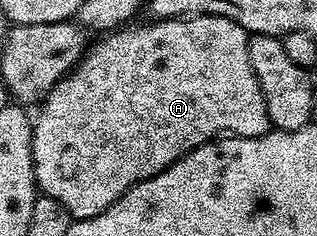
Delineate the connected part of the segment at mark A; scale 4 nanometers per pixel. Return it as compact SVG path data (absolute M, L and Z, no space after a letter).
M185 16L174 20L152 20L147 23L133 23L131 26L101 35L97 39L100 41L97 44L95 41L80 57L76 67L48 91L47 96L39 105L40 113L34 116L32 165L36 175L36 187L43 195L62 202L62 206L66 206L66 210L72 215L73 220L85 220L102 214L129 186L166 170L173 162L181 160L186 153L193 152L194 149L208 143L209 140L215 140L225 134L261 136L262 133L269 131L266 102L262 98L258 78L250 66L249 33L245 32L242 26L238 26L238 22L230 22L230 18L221 16Z

